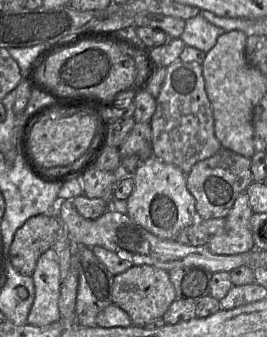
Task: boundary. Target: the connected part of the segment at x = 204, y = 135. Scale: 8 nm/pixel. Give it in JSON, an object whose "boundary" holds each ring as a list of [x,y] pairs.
{"boundary":[[[178,59],[166,67],[166,77],[156,98],[156,110],[150,125],[153,156],[179,167],[185,174],[194,164],[222,149],[214,132],[213,111],[205,90],[201,64]]]}

